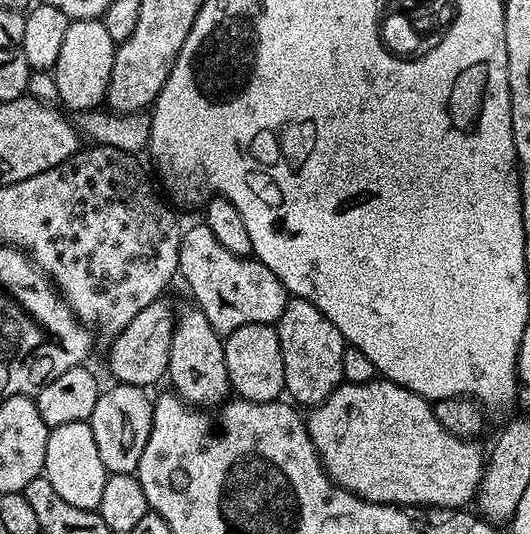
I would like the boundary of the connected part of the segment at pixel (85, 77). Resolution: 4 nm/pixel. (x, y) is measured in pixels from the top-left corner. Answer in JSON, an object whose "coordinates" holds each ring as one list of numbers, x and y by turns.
{"coordinates":[[73,19,69,22,54,68,59,102,64,102,63,106,69,112,95,111,107,100,117,46,100,19]]}

